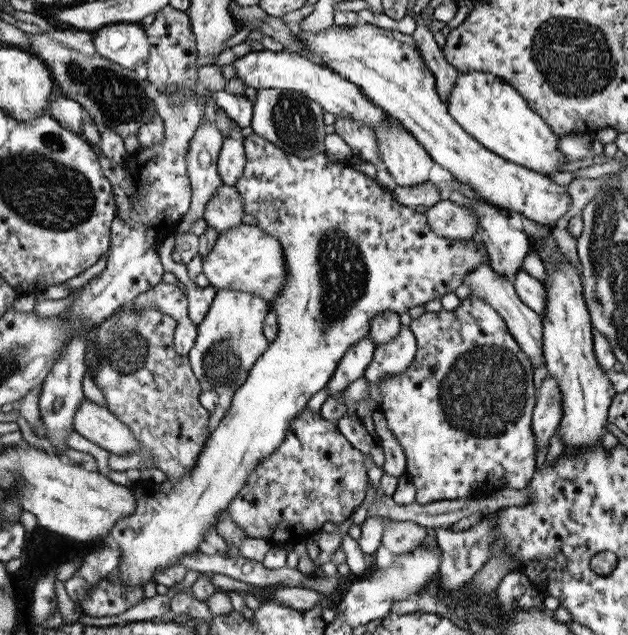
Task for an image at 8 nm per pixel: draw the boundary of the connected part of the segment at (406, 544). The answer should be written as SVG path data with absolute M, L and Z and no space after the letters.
M389 520L383 530L382 545L393 555L399 555L415 549L425 536L425 527L417 523Z

